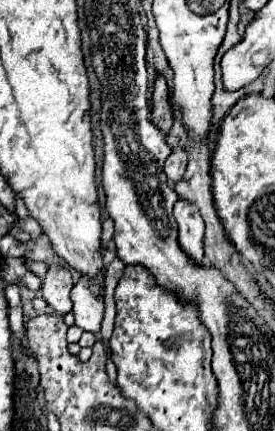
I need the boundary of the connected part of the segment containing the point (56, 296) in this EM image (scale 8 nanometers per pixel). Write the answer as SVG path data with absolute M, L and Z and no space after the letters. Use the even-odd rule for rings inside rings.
M52 264L48 268L48 274L42 280L42 294L44 300L54 308L56 314L64 316L72 310L72 300L70 300L70 290L72 290L72 274L68 268L60 264Z

